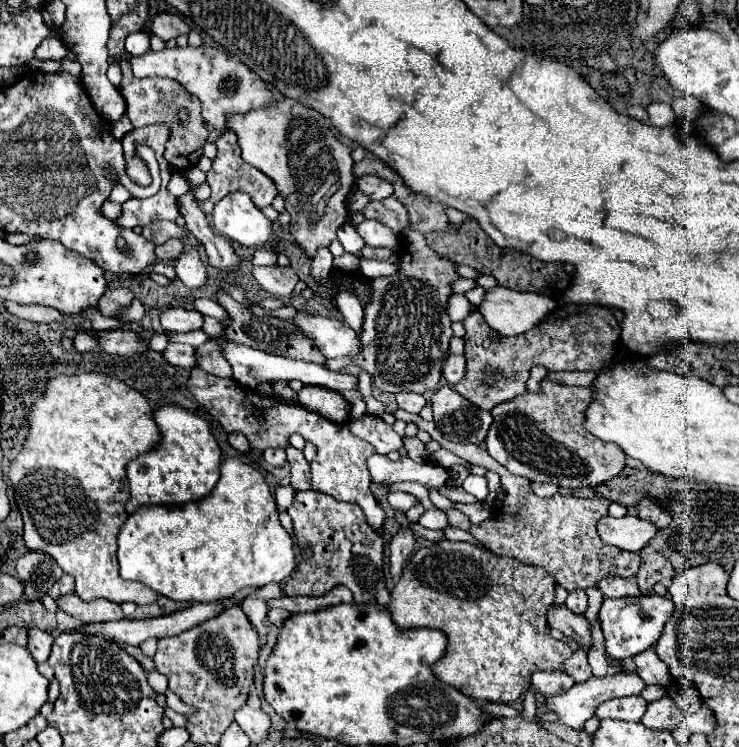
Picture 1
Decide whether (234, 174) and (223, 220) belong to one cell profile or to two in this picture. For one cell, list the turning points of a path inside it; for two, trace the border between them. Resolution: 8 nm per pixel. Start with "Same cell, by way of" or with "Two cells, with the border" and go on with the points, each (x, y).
Two cells, with the border (212, 205), (216, 205), (224, 196), (240, 191), (249, 194), (252, 202), (262, 209)

